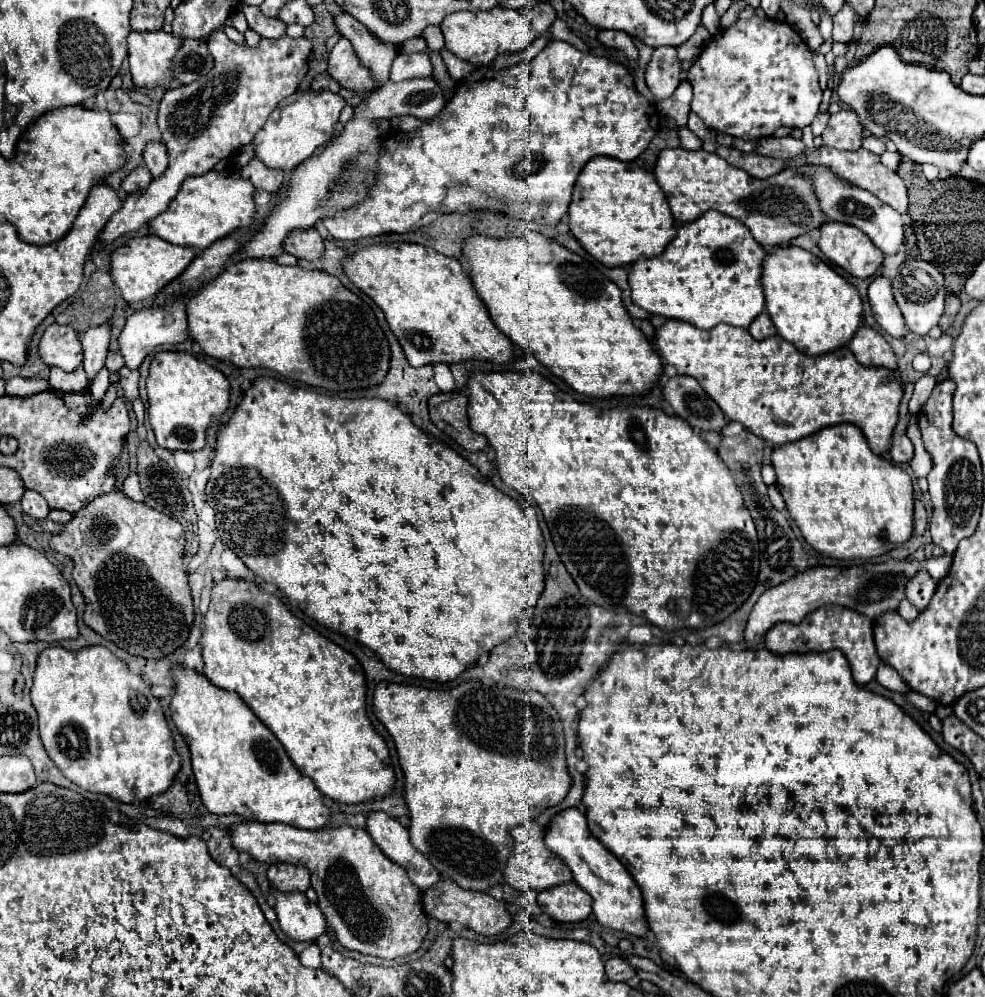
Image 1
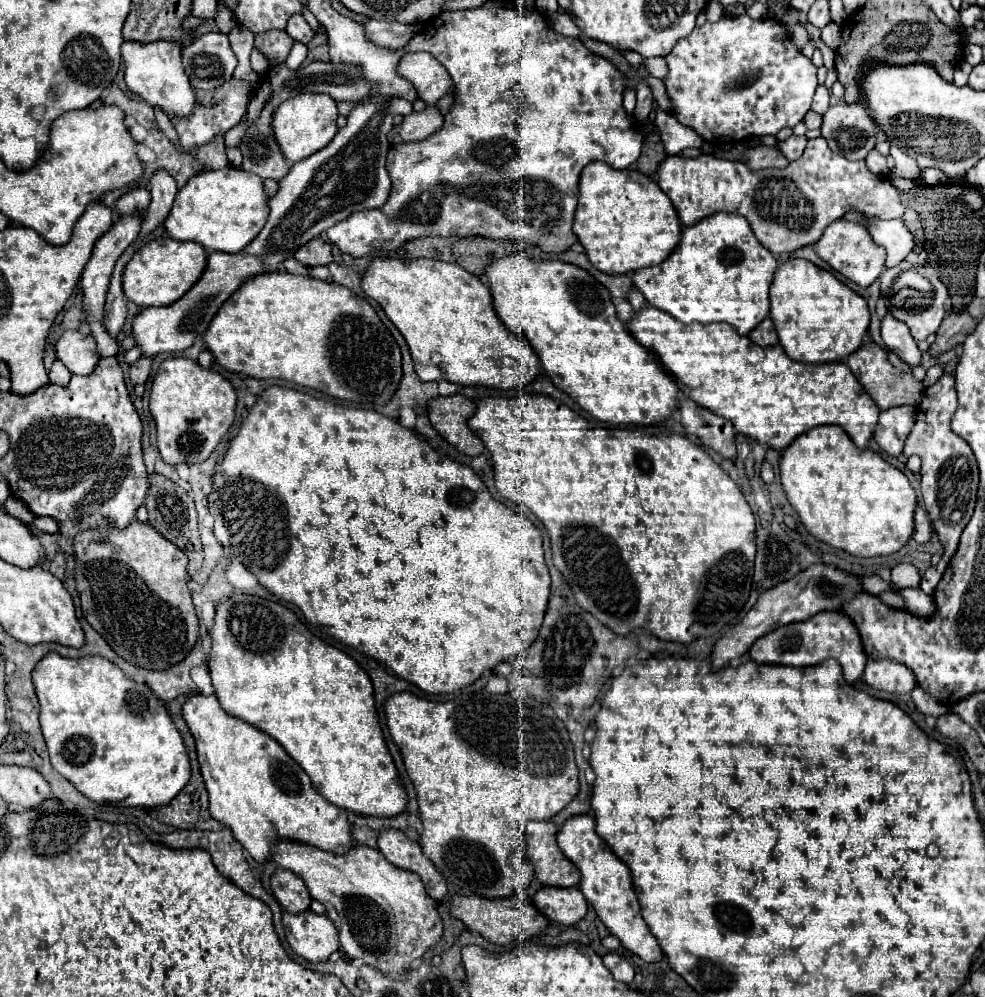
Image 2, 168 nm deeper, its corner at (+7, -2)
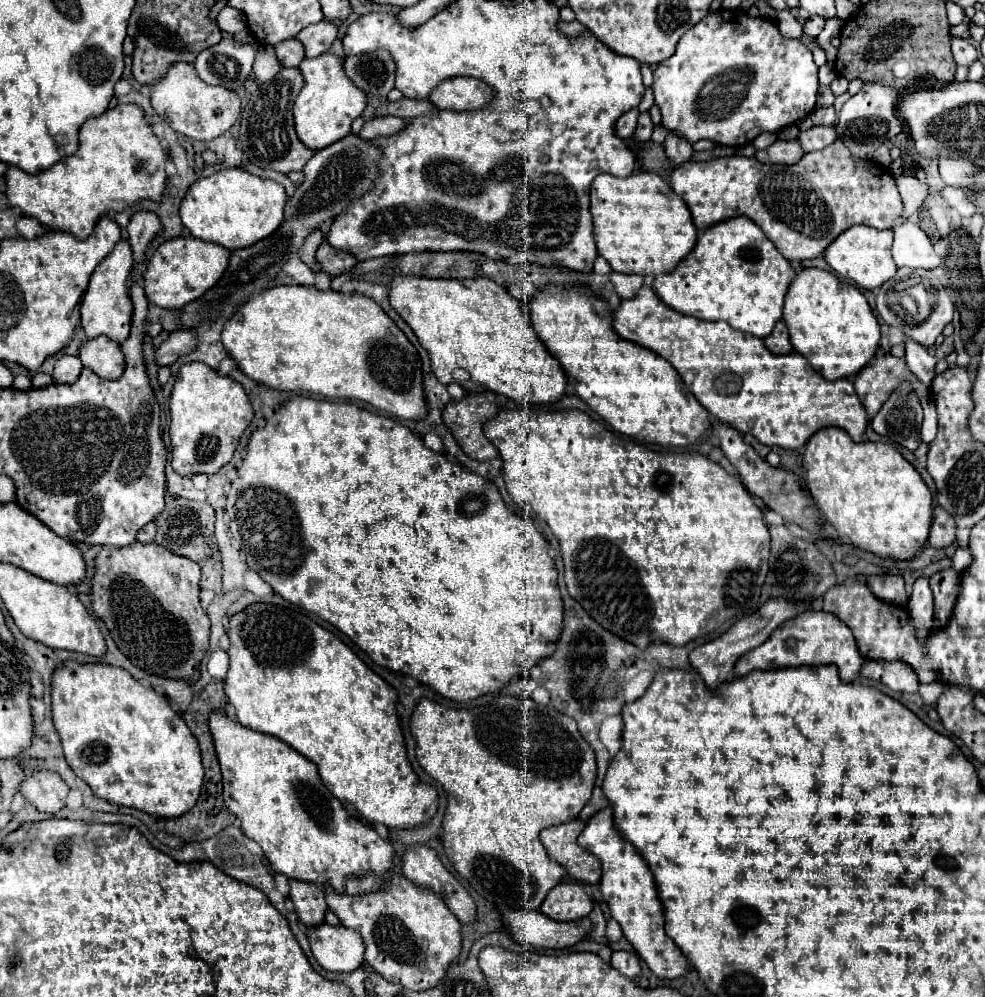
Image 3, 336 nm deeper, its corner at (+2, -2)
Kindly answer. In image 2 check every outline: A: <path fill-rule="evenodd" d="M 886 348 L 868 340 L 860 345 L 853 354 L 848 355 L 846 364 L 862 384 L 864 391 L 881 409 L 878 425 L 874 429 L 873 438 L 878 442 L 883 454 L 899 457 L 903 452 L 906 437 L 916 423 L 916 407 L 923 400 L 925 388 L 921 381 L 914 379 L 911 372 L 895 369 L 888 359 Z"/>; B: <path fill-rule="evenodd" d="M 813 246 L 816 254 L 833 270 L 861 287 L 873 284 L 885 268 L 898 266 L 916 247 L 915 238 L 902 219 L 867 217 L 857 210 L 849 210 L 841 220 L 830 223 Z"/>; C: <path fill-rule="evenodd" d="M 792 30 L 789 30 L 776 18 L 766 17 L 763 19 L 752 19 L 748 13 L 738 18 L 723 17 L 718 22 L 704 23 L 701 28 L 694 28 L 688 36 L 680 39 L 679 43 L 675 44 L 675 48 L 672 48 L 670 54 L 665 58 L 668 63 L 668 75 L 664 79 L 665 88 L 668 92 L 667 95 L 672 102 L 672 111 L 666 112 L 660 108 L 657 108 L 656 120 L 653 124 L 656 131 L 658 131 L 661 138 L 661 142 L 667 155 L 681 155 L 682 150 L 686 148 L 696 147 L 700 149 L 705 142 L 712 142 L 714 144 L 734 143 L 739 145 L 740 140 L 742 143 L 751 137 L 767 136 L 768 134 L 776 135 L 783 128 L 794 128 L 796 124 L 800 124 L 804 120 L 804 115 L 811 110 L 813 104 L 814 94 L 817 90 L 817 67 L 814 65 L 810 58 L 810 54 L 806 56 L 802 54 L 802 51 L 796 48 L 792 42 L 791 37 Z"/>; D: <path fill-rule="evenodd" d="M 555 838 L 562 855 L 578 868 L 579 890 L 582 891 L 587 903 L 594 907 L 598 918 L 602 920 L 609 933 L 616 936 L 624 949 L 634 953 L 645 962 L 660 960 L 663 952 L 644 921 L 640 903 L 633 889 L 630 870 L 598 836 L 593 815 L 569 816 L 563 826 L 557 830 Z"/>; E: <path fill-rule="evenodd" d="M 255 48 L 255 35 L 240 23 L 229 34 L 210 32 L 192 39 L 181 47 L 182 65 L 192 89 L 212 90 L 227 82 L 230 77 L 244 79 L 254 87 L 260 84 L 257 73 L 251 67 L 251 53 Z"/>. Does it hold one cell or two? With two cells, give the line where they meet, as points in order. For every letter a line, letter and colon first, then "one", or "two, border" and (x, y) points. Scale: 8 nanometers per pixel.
A: two, border (915, 407), (911, 404), (902, 404), (894, 405), (881, 411)
B: two, border (843, 216), (859, 223), (881, 247), (886, 267)
C: two, border (671, 112), (682, 123), (691, 127), (704, 140)
D: one
E: two, border (228, 34), (229, 45), (236, 58), (233, 76)

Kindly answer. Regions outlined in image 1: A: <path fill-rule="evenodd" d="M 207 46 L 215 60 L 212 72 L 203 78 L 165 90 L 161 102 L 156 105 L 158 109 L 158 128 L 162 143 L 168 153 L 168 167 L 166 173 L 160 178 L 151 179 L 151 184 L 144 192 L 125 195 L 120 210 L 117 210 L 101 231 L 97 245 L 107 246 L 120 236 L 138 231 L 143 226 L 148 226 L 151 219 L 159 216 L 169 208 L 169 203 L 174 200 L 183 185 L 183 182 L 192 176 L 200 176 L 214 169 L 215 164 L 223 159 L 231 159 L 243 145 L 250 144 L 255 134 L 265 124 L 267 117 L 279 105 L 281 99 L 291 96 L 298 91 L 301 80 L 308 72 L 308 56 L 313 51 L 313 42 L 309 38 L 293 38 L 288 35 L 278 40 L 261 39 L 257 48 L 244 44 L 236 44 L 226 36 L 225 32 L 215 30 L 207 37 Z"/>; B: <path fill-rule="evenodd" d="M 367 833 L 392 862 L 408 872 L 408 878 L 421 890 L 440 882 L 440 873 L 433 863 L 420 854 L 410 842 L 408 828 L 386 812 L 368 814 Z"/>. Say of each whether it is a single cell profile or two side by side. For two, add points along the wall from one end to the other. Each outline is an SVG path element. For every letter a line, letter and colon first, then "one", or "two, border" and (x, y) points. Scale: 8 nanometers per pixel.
A: one
B: one

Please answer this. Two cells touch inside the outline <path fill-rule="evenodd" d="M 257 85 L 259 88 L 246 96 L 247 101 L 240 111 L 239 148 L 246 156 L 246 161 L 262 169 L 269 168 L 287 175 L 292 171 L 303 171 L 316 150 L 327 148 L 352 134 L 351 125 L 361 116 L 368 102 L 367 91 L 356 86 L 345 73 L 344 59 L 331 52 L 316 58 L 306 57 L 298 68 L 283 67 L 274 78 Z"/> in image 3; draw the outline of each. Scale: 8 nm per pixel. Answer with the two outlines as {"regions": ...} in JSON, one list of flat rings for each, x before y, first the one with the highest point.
{"regions":[[[321,54,316,58,306,57,301,61,301,65,298,67,302,74,302,88,299,91,297,99,295,99,295,105,293,107,293,117,295,130,301,142,311,148,313,151,327,148,331,144,336,144,341,138,352,134,351,125,356,118,361,116,365,106,367,106,368,93,356,86,353,81,347,76,344,70,344,59,339,58,337,54]],[[283,67,271,80,257,83,259,88,246,96,247,101,240,111,238,137,246,161,288,175,292,171,303,171,307,161,315,155,316,151,301,142,294,125,293,107,302,84,304,81,298,68]]]}

